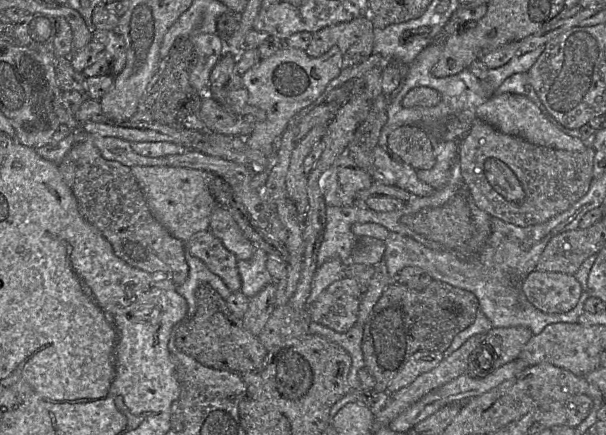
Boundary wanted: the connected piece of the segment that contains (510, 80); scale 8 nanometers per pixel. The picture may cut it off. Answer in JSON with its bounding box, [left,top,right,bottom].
[496,72,581,138]

